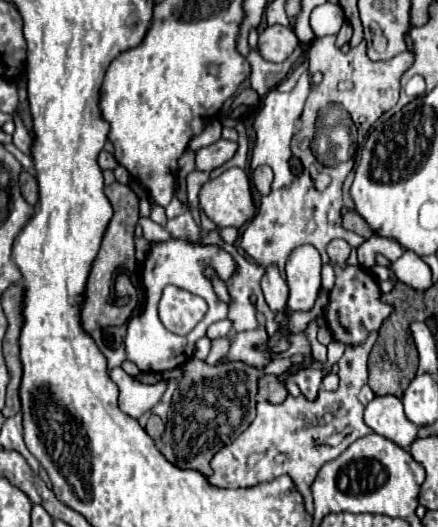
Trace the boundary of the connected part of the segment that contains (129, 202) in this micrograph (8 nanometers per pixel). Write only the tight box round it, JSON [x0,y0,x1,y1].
[82,181,138,331]

